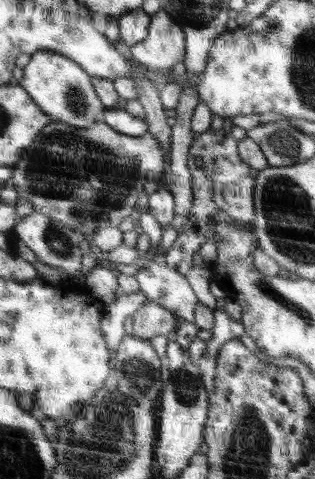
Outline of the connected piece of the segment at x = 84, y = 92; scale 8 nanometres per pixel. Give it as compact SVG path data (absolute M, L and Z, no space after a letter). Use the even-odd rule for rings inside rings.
M42 50L31 54L19 86L26 89L42 113L49 115L52 121L64 122L78 129L90 127L94 122L102 120L106 108L94 92L92 77L78 63L57 51Z

